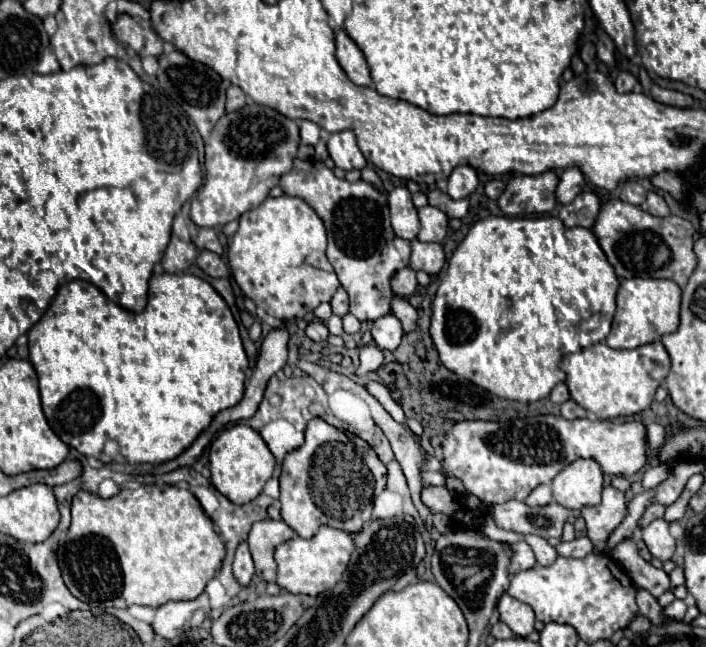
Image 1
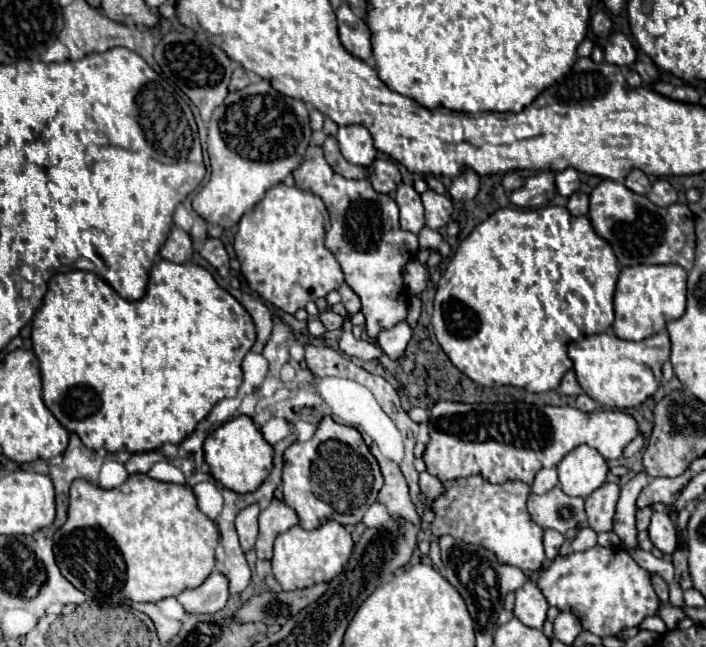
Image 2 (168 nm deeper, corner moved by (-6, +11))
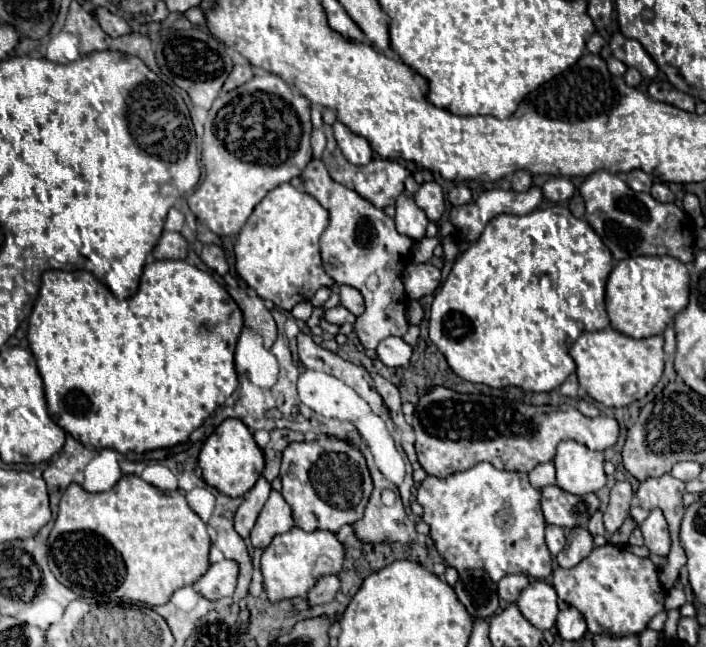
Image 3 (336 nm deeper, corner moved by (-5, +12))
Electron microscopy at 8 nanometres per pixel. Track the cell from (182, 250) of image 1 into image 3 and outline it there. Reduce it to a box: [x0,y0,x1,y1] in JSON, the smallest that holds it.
[153,230,187,260]

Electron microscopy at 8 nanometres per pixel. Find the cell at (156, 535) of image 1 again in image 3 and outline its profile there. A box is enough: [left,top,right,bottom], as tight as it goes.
[49,474,211,604]

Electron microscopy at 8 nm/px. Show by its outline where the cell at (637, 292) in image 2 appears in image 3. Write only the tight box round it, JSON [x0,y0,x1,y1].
[605,256,689,338]

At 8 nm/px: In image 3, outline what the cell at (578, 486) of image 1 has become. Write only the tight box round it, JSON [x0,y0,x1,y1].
[555,440,605,494]

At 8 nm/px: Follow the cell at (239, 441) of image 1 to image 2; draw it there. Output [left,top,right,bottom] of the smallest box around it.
[204,415,272,493]

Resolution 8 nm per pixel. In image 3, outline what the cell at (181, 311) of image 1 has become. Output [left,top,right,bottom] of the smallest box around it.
[27,260,245,454]

